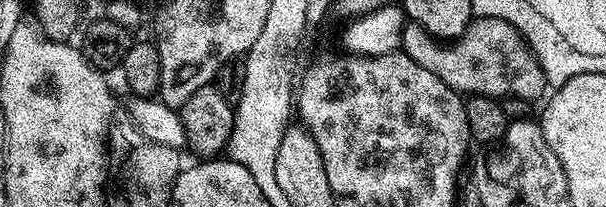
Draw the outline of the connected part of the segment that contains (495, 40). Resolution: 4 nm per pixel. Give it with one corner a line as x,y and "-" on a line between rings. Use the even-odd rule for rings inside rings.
498,17
473,18
465,31
451,41
438,40
419,24
411,21
405,22
402,50
411,59
418,61
422,69
430,69
434,77
446,81
446,85
450,85
465,96
490,95
536,101
539,95
546,91
544,71
533,55
531,47
528,46
528,40
518,33
518,29
514,29
512,23
507,23

